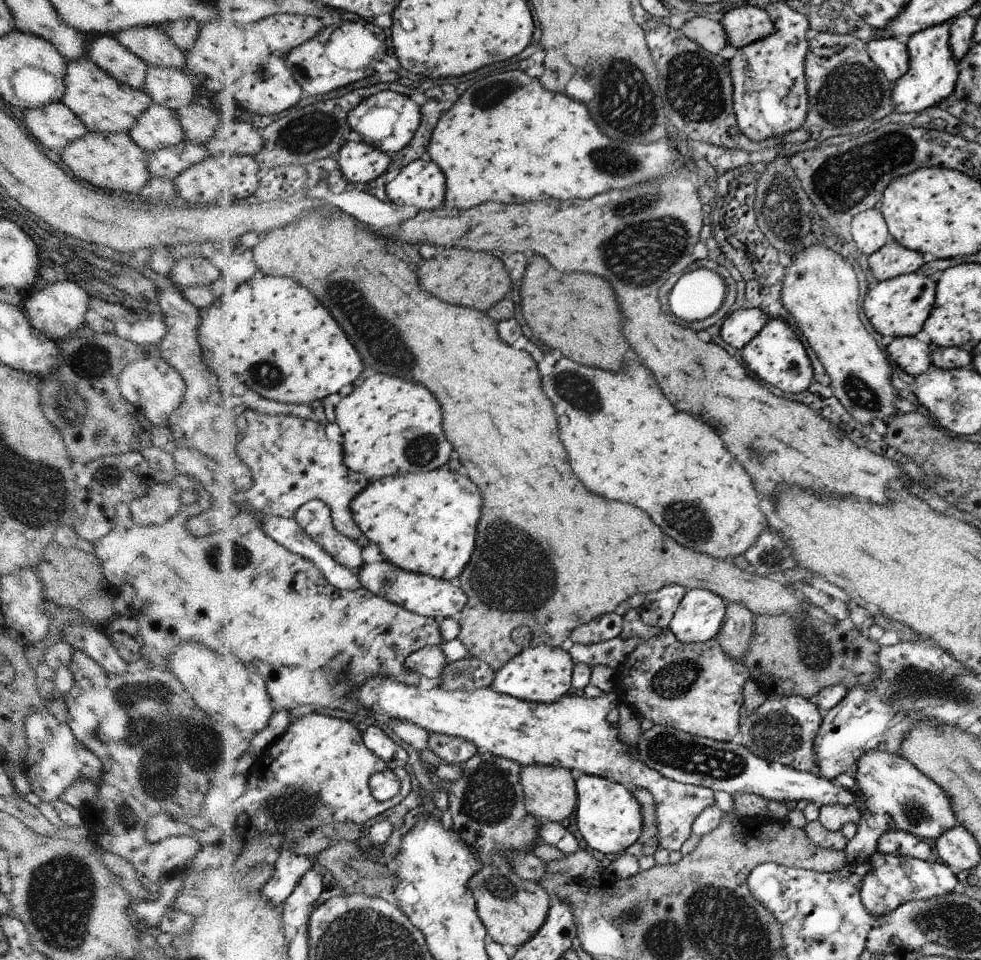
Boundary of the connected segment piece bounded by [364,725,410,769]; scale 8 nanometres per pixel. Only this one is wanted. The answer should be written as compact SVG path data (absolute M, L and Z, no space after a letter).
M369 726L364 732L365 743L381 756L392 768L404 767L410 762L410 754L404 746L392 740L380 726Z

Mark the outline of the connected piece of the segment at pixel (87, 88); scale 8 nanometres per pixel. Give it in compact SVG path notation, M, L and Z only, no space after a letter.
M86 56L68 62L61 101L76 114L88 131L103 133L127 133L153 103L143 90L116 80Z

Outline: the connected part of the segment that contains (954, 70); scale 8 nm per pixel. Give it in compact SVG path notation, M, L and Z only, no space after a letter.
M942 23L911 35L905 40L909 48L909 71L893 81L892 102L898 112L920 112L952 98L959 78L958 61L950 44L950 23Z

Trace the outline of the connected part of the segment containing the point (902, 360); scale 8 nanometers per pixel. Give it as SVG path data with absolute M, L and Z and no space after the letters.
M896 337L887 346L890 360L901 370L917 377L932 368L932 350L930 345L921 342L916 337Z

